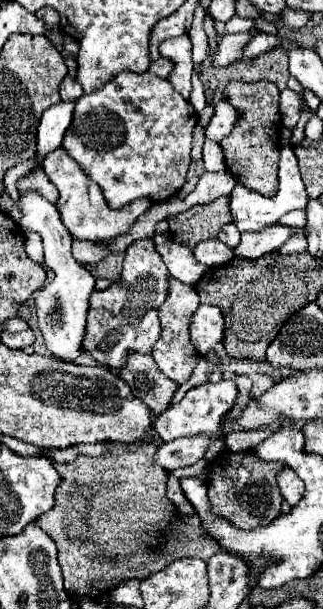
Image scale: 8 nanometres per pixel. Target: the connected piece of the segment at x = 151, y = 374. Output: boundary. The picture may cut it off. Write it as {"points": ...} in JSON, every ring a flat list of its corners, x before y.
{"points":[[133,353,127,365,119,371,119,377,131,387,137,399,145,401,145,405,153,413,161,413,171,403,175,391,179,389,173,379,165,377,151,355]]}

